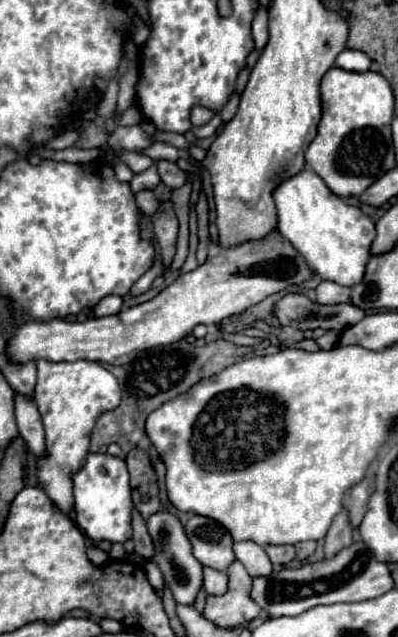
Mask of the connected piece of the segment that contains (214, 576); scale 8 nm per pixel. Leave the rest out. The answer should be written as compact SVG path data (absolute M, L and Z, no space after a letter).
M203 568L203 574L205 574L205 580L203 580L203 588L207 594L225 594L227 592L227 574L225 572L219 572L215 568Z

